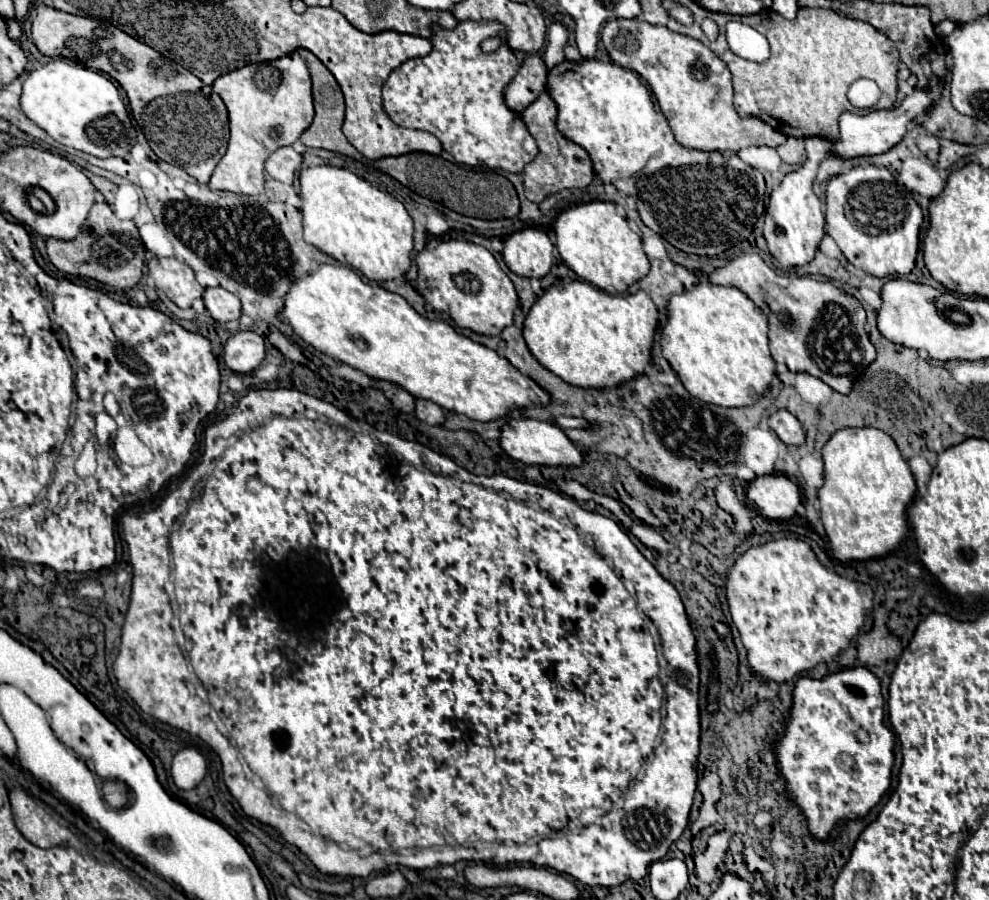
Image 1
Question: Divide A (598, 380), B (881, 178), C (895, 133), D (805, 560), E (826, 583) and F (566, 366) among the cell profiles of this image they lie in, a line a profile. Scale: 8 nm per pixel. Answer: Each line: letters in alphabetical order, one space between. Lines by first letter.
A F
B
C
D E

